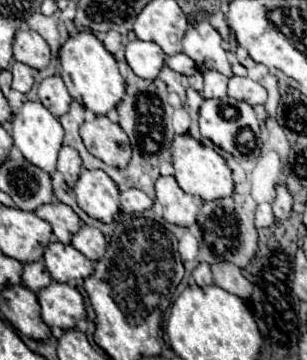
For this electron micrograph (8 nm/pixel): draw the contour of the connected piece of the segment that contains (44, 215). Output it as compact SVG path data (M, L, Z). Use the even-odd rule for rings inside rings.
M47 203L47 205L41 205L35 211L35 215L41 217L41 219L45 219L47 223L51 223L55 237L63 245L71 245L73 235L79 231L79 227L83 227L83 221L79 219L79 215L71 207L67 207L63 203Z

